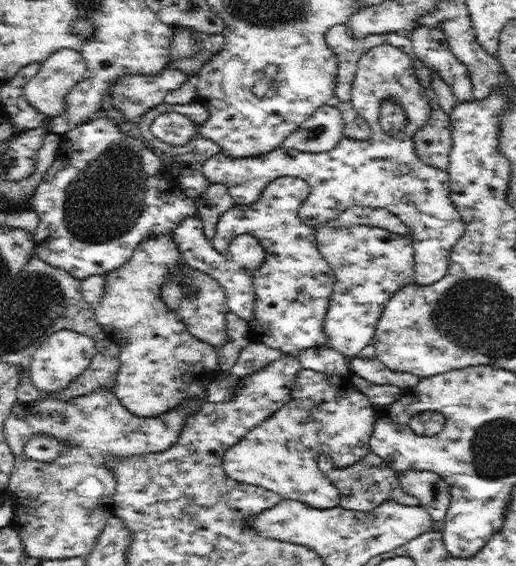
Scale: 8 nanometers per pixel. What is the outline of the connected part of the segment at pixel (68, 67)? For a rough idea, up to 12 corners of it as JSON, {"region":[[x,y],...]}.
{"region":[[58,49],[40,63],[22,97],[48,119],[88,75],[78,51]]}

